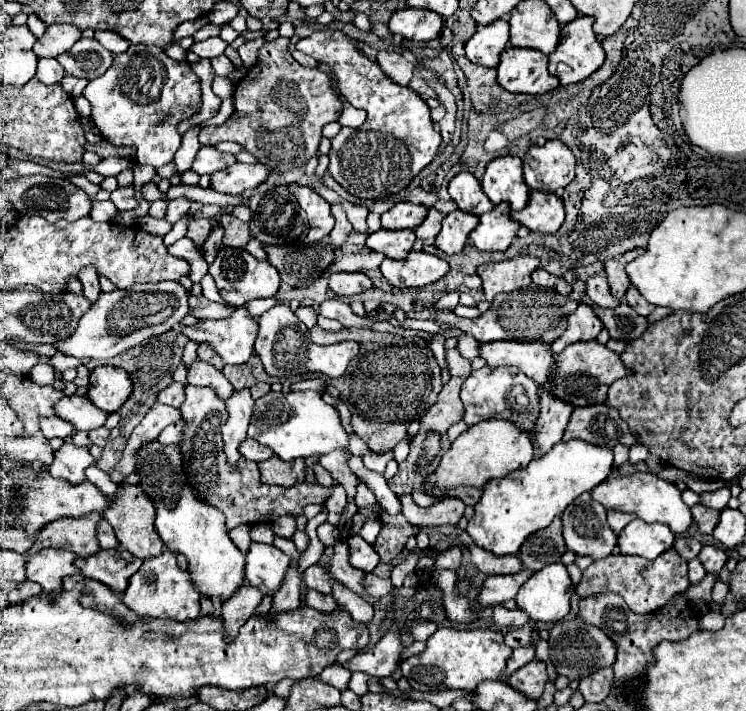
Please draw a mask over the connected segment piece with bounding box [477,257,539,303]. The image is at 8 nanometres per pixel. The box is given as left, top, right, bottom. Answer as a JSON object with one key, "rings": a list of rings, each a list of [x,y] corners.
{"rings":[[[513,257],[501,263],[481,265],[477,273],[483,279],[485,299],[491,303],[497,293],[509,293],[527,287],[531,283],[531,273],[537,267],[537,257]]]}

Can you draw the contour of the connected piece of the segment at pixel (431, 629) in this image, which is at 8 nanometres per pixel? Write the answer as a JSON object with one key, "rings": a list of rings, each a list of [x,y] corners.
{"rings":[[[419,621],[417,625],[411,627],[411,633],[415,637],[415,641],[427,641],[435,631],[437,631],[437,623],[435,621]]]}

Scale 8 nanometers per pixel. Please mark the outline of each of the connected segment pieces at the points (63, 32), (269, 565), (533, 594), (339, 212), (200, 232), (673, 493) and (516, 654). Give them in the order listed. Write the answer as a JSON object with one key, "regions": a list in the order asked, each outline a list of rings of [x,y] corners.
{"regions":[[[[49,25],[47,33],[37,39],[33,51],[37,57],[57,57],[81,39],[81,31],[73,25]]],[[[251,543],[247,553],[247,581],[263,595],[275,595],[289,569],[289,557],[273,545]]],[[[553,563],[533,573],[519,589],[515,601],[533,621],[561,621],[569,613],[573,587],[563,563]]],[[[333,203],[333,205],[331,205],[331,213],[333,213],[333,217],[335,217],[335,227],[333,227],[333,231],[329,233],[329,239],[333,239],[331,243],[333,243],[335,247],[341,247],[353,227],[351,227],[351,223],[347,221],[345,211],[343,211],[343,207],[341,207],[339,203]]],[[[191,217],[191,219],[187,221],[187,233],[185,233],[185,237],[193,239],[195,245],[201,245],[201,243],[205,243],[209,231],[211,231],[211,221],[209,221],[209,219]]],[[[613,469],[611,477],[605,483],[601,483],[599,487],[595,487],[591,491],[591,495],[595,501],[605,505],[607,509],[635,513],[645,523],[655,523],[655,521],[665,523],[671,527],[671,531],[675,535],[683,535],[689,529],[689,525],[693,523],[691,509],[683,503],[681,491],[675,487],[675,483],[669,483],[657,475],[651,475],[651,473],[633,473],[627,477],[619,477],[617,471]]],[[[533,631],[533,643],[529,647],[519,647],[519,649],[513,651],[513,655],[509,657],[509,663],[505,667],[505,675],[501,675],[499,681],[507,681],[509,675],[513,675],[517,669],[521,669],[523,665],[527,665],[529,661],[535,659],[535,641],[537,641],[537,637],[539,637],[539,633]]]]}

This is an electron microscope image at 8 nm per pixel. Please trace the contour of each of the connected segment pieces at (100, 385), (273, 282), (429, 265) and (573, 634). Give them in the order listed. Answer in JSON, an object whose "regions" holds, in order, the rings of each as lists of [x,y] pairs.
{"regions":[[[[101,365],[91,373],[91,385],[87,397],[105,413],[115,413],[129,399],[133,383],[125,369],[113,365]]],[[[231,247],[221,249],[219,255],[215,257],[215,263],[209,267],[209,273],[215,279],[221,297],[231,305],[243,305],[243,303],[247,303],[251,299],[273,297],[277,293],[277,289],[279,289],[277,269],[273,269],[273,265],[269,261],[255,259],[245,249],[231,249]]],[[[411,251],[407,259],[385,259],[381,263],[381,273],[393,287],[423,287],[441,279],[447,271],[447,261],[425,251]]],[[[579,617],[571,621],[561,621],[549,631],[549,655],[557,669],[557,675],[565,675],[569,681],[583,679],[593,675],[603,667],[611,667],[615,663],[615,643],[597,627],[583,623]]]]}

